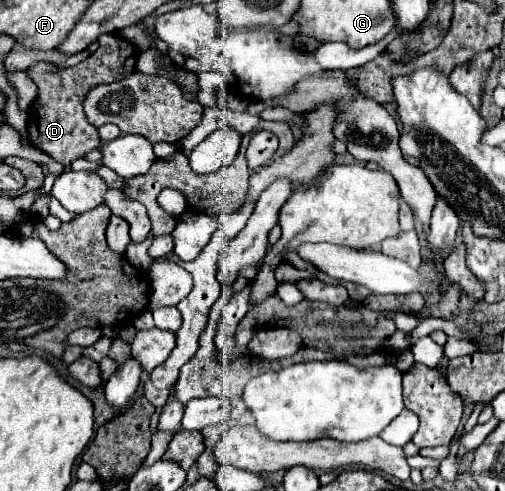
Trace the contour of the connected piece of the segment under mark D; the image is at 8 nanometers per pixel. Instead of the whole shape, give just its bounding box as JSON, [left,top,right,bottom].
[27,33,137,167]

